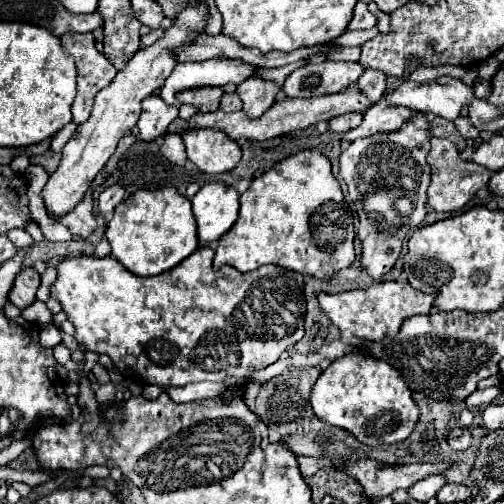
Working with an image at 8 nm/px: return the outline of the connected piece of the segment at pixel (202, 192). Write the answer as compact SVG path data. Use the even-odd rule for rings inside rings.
M206 184L192 198L192 212L196 216L198 240L220 240L238 220L238 192L226 184Z

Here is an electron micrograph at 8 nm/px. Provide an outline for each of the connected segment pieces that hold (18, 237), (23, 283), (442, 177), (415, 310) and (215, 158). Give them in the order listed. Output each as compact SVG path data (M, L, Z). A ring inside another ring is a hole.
M12 228L6 236L8 236L8 240L12 240L16 244L16 248L32 246L32 238L30 238L30 234L24 228Z
M22 268L16 276L16 282L8 294L10 302L20 310L28 308L36 300L36 290L40 286L40 274L34 268Z
M432 136L432 148L428 152L428 164L432 168L432 182L428 186L428 204L432 210L436 212L454 212L454 210L460 210L462 206L466 206L472 196L484 188L492 176L492 172L480 164L474 164L474 162L468 162L468 160L462 160L458 156L458 150L456 146L446 140L446 138L436 138Z
M380 282L368 290L350 290L340 294L320 294L320 308L328 318L340 328L342 334L352 336L358 342L382 342L384 338L394 338L406 318L416 314L430 314L434 306L434 296L424 294L410 284Z
M198 128L182 134L188 160L192 160L200 172L222 174L232 170L240 160L240 148L220 130Z

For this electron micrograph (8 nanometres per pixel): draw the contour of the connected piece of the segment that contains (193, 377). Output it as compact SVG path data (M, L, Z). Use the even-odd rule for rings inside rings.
M198 248L192 256L188 256L186 260L182 260L176 268L162 272L158 276L152 278L140 278L136 274L130 274L116 258L112 256L76 256L76 258L66 258L58 264L58 278L52 284L52 296L62 304L62 312L68 314L68 320L74 324L76 334L74 338L84 344L88 350L96 352L96 354L108 354L114 362L114 366L120 372L126 372L128 378L136 380L136 382L150 382L156 384L160 388L174 388L174 386L184 386L190 382L224 382L228 378L244 378L250 376L254 370L266 368L270 364L274 364L290 346L294 346L302 336L304 336L304 314L306 314L306 300L304 300L304 280L302 274L292 272L292 270L284 270L280 266L268 264L262 268L256 268L252 272L238 272L232 266L222 266L220 270L212 270L212 250L210 248Z

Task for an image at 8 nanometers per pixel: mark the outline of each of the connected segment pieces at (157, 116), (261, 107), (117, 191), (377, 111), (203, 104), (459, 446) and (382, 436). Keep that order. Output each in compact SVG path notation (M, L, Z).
M148 96L142 100L142 114L138 120L140 138L146 142L156 140L168 128L168 124L178 116L178 108L166 104L160 96Z
M254 76L246 78L236 86L236 94L242 100L242 112L246 112L252 118L260 118L274 104L278 92L280 86Z
M110 186L110 188L106 188L100 194L100 198L98 198L98 210L104 216L104 222L108 222L112 218L114 208L124 200L124 196L126 196L126 192L124 192L122 186Z
M382 98L380 104L374 104L366 112L362 124L358 128L354 128L352 132L346 132L342 138L352 142L356 138L366 138L376 132L398 130L412 114L414 114L414 110L410 110L410 108L388 108L388 104L384 104L384 98Z
M194 88L188 92L176 94L176 100L180 104L194 106L198 112L214 112L218 110L220 96L222 96L222 88Z
M454 428L450 430L448 434L448 444L454 448L454 450L466 450L472 446L472 434L468 428Z
M346 354L334 360L316 380L310 404L318 418L352 432L368 446L394 444L408 438L420 416L420 410L412 400L412 392L400 372L384 360L364 354Z

